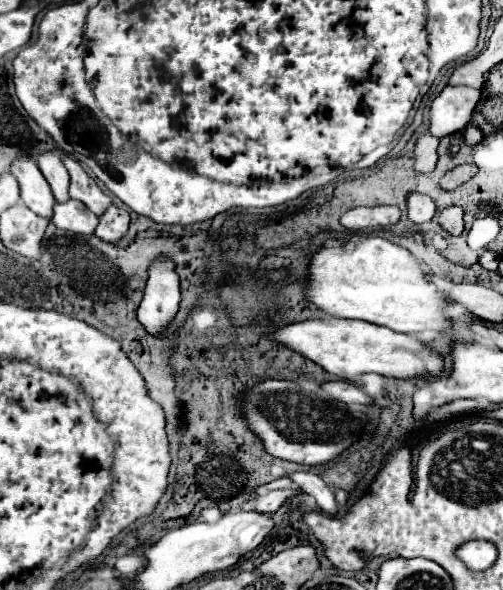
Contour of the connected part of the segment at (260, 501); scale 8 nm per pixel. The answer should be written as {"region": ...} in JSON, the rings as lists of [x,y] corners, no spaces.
{"region":[[[274,490],[274,492],[268,492],[264,496],[258,496],[256,502],[254,502],[254,512],[264,512],[264,514],[272,514],[276,512],[284,500],[288,500],[290,496],[294,496],[296,490]]]}

